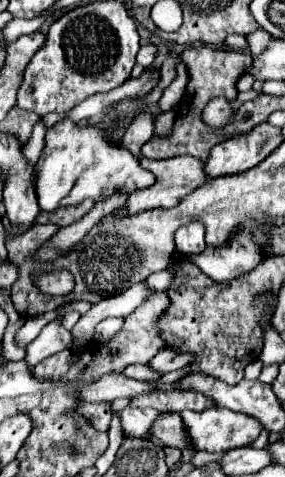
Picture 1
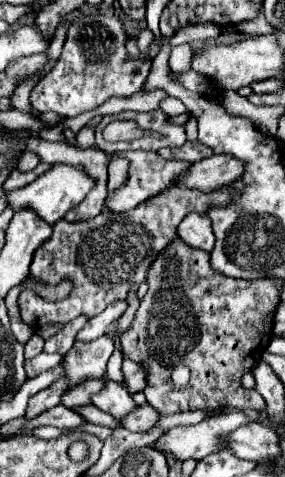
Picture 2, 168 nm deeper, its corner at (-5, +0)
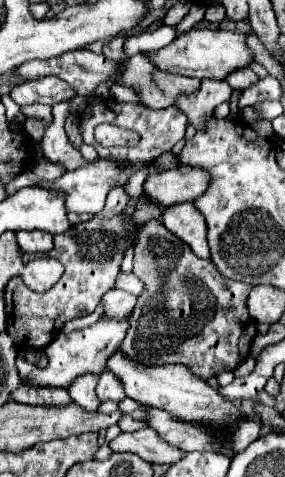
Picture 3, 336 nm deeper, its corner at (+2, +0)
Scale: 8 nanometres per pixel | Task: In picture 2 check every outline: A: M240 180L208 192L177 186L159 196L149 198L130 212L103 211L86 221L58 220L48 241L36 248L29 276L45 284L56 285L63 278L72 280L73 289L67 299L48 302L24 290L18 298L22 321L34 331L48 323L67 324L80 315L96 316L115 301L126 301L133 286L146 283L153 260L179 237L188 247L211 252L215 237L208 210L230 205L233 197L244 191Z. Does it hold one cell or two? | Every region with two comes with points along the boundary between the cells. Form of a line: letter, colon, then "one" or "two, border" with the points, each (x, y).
A: two, border (206, 215), (189, 212), (177, 225), (177, 236)

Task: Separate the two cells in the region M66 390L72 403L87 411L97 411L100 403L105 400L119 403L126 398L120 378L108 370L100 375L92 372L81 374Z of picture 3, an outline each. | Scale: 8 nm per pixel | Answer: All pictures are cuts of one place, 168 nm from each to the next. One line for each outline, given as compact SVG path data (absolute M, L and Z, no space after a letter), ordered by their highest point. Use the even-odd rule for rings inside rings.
M104 370L102 374L98 375L96 393L100 403L105 400L119 403L126 398L120 378L108 370Z
M86 372L81 376L77 376L66 390L72 403L81 406L87 411L97 411L98 406L100 406L96 393L97 384L98 375Z

